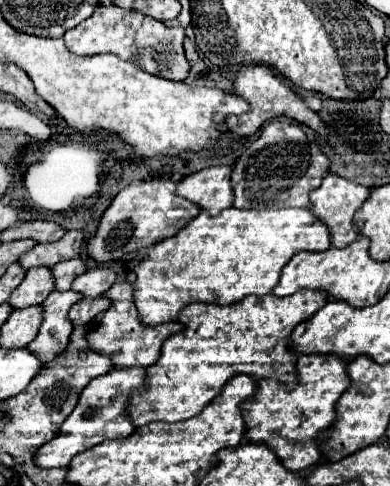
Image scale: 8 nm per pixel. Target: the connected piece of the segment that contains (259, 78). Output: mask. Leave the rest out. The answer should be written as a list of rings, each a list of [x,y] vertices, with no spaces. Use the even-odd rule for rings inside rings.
[[[242,65],[238,69],[238,73],[236,73],[234,83],[232,83],[232,93],[250,103],[250,111],[246,111],[244,115],[228,115],[226,121],[224,121],[226,127],[236,135],[242,135],[242,137],[254,135],[266,121],[270,121],[274,117],[280,117],[280,115],[290,117],[290,119],[294,119],[298,123],[304,123],[310,129],[314,129],[316,133],[320,133],[320,135],[326,133],[326,127],[320,121],[320,117],[312,109],[308,109],[304,105],[304,101],[266,65]]]

